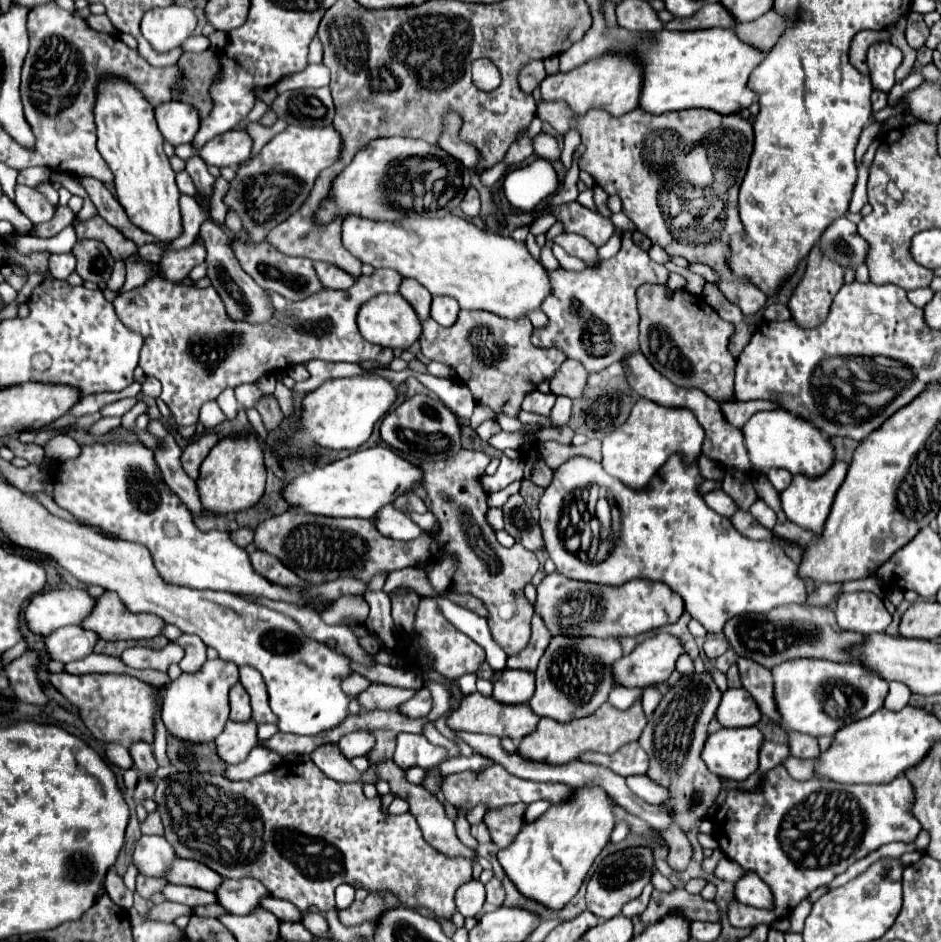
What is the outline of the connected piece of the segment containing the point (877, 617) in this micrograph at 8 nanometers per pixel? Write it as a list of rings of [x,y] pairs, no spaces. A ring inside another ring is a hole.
[[[844,592],[836,602],[836,620],[840,628],[860,634],[884,632],[892,622],[880,596],[872,592]]]

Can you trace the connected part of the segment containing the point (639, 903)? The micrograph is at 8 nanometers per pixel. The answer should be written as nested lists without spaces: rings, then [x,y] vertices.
[[[648,884],[636,900],[624,904],[624,908],[622,908],[622,916],[628,916],[628,918],[640,916],[640,914],[646,910],[646,906],[648,906],[648,900],[650,900],[650,896],[652,896],[652,890],[654,890],[654,886]]]

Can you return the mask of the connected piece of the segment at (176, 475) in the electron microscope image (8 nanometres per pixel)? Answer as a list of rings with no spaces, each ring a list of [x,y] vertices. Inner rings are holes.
[[[150,418],[148,432],[158,442],[156,448],[152,448],[152,452],[154,452],[154,460],[160,468],[160,472],[162,472],[162,478],[164,478],[166,486],[188,506],[190,512],[194,512],[194,514],[202,512],[198,492],[196,492],[196,484],[182,470],[182,464],[180,464],[182,450],[176,444],[174,434],[168,430],[164,420],[160,420],[160,418]]]

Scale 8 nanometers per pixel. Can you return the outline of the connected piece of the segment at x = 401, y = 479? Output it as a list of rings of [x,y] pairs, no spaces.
[[[368,448],[358,450],[342,460],[334,460],[326,466],[316,466],[312,472],[304,472],[296,476],[288,486],[282,488],[280,496],[286,500],[290,508],[332,516],[332,518],[374,518],[378,510],[398,498],[398,494],[412,490],[416,482],[422,480],[422,472],[418,466],[412,466],[408,460],[400,458],[390,448]]]

